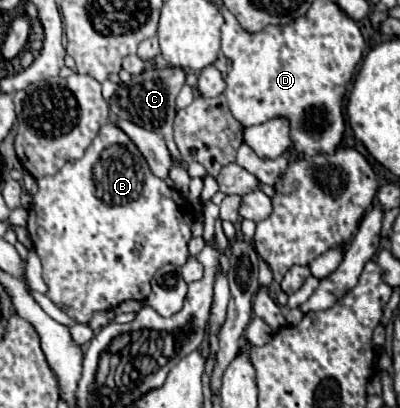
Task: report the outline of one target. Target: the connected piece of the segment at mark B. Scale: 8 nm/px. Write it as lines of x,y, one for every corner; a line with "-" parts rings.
113,123
101,127
85,155
65,163
61,171
37,179
39,191
29,209
27,229
43,263
47,297
75,323
89,323
93,313
111,311
123,301
145,301
151,293
153,273
171,261
187,261
193,213
183,197
155,177
139,149

